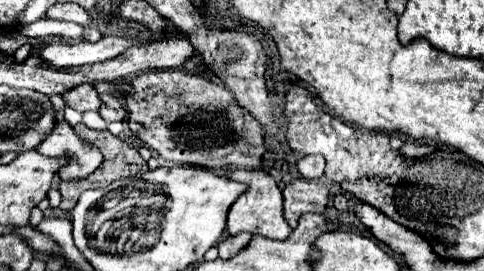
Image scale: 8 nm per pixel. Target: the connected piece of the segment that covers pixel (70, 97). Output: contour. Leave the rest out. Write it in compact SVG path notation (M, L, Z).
M80 84L80 86L64 92L62 98L64 98L66 106L70 106L78 112L100 108L100 98L98 98L98 92L92 88L92 84Z

